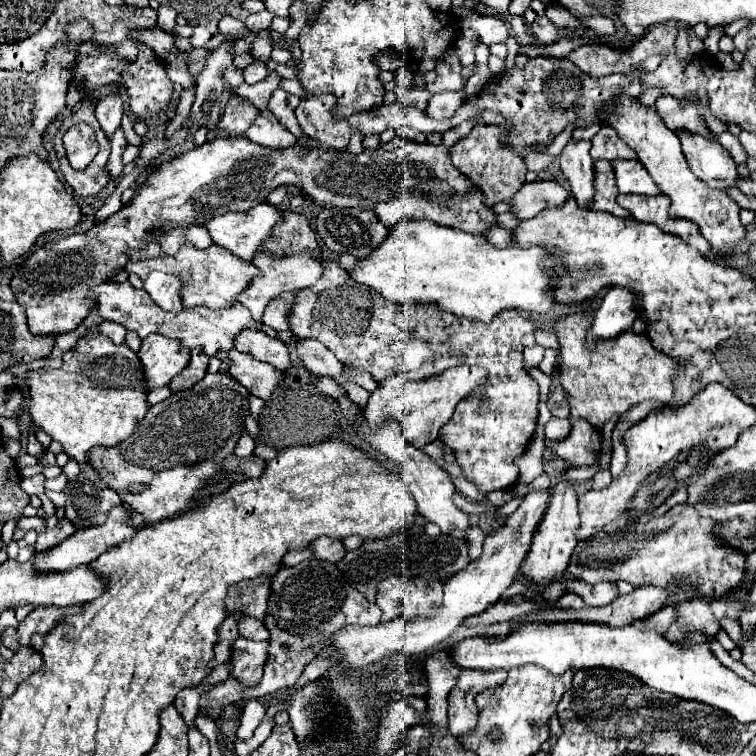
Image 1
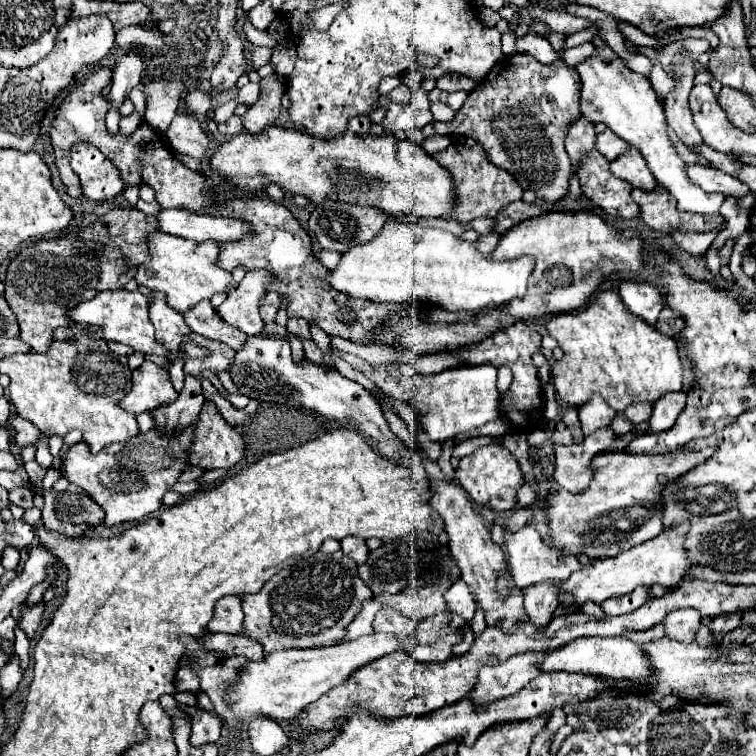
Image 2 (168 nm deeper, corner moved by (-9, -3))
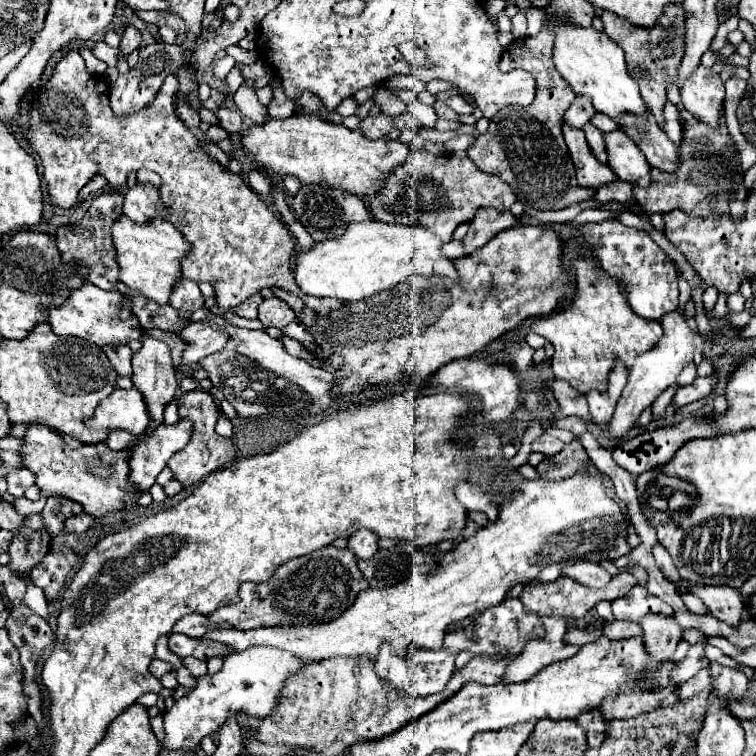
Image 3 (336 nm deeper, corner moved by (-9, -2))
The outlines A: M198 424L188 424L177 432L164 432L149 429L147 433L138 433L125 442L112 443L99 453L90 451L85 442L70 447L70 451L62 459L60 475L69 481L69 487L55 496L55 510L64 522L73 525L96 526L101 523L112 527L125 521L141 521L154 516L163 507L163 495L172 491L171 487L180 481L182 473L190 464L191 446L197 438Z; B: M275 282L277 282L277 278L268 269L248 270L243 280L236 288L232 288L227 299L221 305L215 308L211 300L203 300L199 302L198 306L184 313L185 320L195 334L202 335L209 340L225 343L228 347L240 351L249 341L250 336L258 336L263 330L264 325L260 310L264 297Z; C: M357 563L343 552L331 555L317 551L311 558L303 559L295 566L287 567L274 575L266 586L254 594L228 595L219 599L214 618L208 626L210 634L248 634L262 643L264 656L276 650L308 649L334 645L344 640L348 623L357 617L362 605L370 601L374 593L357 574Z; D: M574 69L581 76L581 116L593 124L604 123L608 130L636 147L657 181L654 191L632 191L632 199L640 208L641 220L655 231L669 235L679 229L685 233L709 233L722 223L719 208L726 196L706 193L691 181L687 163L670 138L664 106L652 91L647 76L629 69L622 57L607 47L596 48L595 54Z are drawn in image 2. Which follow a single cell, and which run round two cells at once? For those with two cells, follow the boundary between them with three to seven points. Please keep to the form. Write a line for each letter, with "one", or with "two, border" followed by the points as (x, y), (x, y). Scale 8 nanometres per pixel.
A: two, border (69, 484), (78, 484), (102, 508), (104, 511), (103, 522)
B: two, border (217, 308), (217, 313), (226, 322), (237, 326), (250, 335)
C: two, border (242, 594), (244, 613), (243, 632)
D: two, border (658, 186), (662, 186), (670, 194), (675, 200), (676, 207), (681, 211), (717, 214)

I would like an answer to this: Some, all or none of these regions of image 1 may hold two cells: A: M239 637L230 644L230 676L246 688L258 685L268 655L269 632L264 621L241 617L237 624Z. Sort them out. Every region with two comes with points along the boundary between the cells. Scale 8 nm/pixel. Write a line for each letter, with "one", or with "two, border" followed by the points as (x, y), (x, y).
A: two, border (239, 637), (243, 636), (247, 639), (266, 641)

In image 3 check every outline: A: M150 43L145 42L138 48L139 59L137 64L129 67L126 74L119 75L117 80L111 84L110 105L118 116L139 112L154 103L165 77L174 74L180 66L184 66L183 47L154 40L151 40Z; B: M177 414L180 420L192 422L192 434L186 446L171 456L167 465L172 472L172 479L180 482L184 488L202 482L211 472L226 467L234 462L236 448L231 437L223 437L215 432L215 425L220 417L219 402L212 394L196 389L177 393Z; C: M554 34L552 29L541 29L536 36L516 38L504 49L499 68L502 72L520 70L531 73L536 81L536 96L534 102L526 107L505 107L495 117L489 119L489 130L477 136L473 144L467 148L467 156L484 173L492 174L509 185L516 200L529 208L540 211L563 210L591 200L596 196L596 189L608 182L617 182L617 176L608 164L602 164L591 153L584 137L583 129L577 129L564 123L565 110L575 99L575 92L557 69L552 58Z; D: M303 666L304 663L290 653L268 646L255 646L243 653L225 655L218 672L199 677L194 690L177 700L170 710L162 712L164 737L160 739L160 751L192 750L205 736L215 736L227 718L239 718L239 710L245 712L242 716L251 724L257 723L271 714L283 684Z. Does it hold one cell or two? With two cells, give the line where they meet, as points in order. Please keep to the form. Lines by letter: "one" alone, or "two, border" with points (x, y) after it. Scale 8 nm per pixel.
A: one
B: one
C: two, border (564, 123), (561, 126), (562, 136), (575, 168), (575, 178), (581, 185), (595, 189)
D: one

